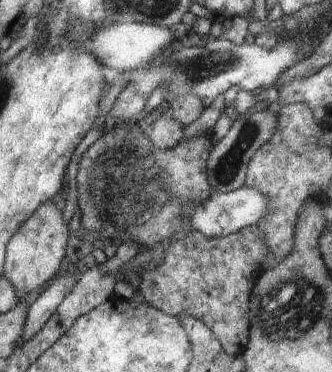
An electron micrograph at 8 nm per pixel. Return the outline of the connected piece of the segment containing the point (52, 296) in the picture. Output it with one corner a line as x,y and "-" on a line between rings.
72,274
66,277
60,277
55,280
47,289
35,299
30,306
29,315
27,315
24,333
20,343
29,341
46,324
46,321
53,315
53,312
59,307
62,299
71,291

